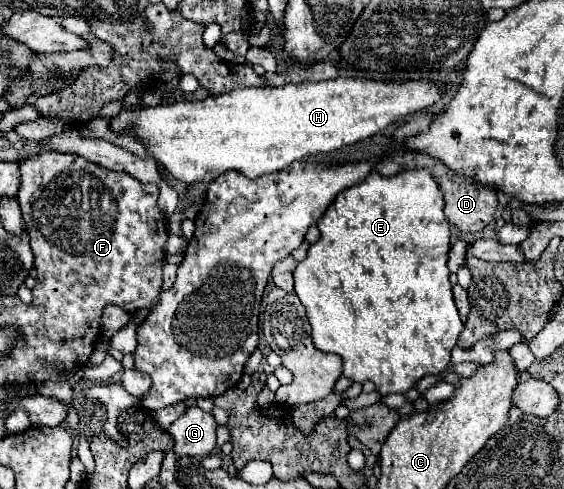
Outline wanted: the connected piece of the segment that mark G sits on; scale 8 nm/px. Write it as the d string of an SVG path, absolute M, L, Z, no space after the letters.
M188 406L168 432L174 438L174 452L178 456L204 458L216 448L216 420L198 406Z

